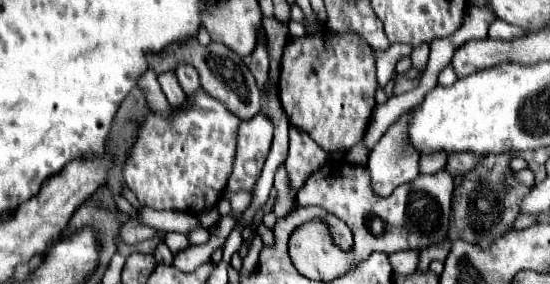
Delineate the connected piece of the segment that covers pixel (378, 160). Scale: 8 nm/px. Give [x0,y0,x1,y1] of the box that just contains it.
[369,111,419,195]

